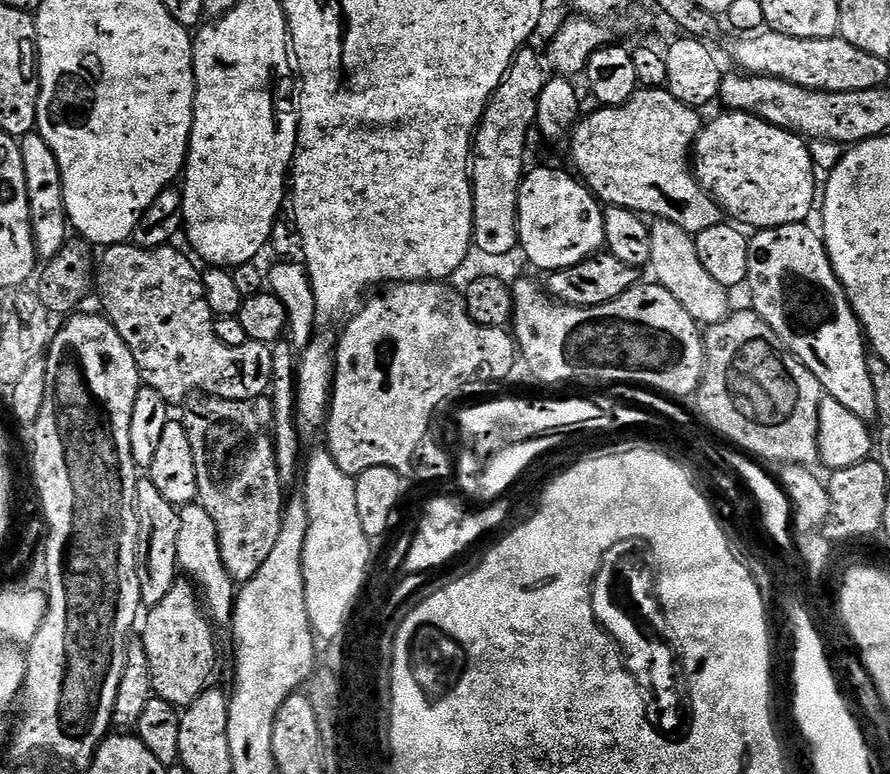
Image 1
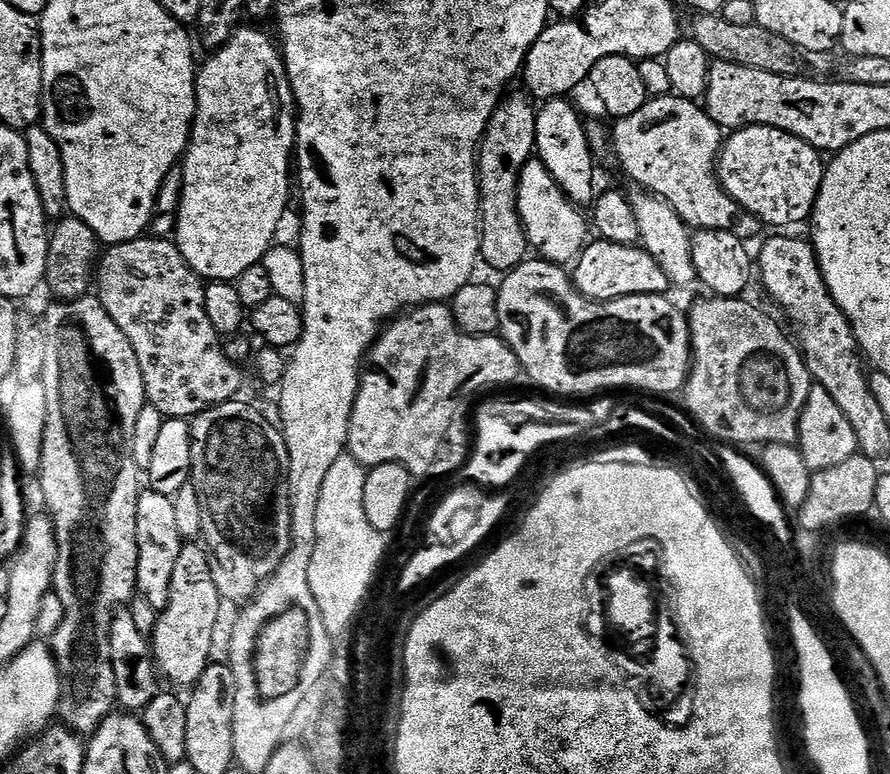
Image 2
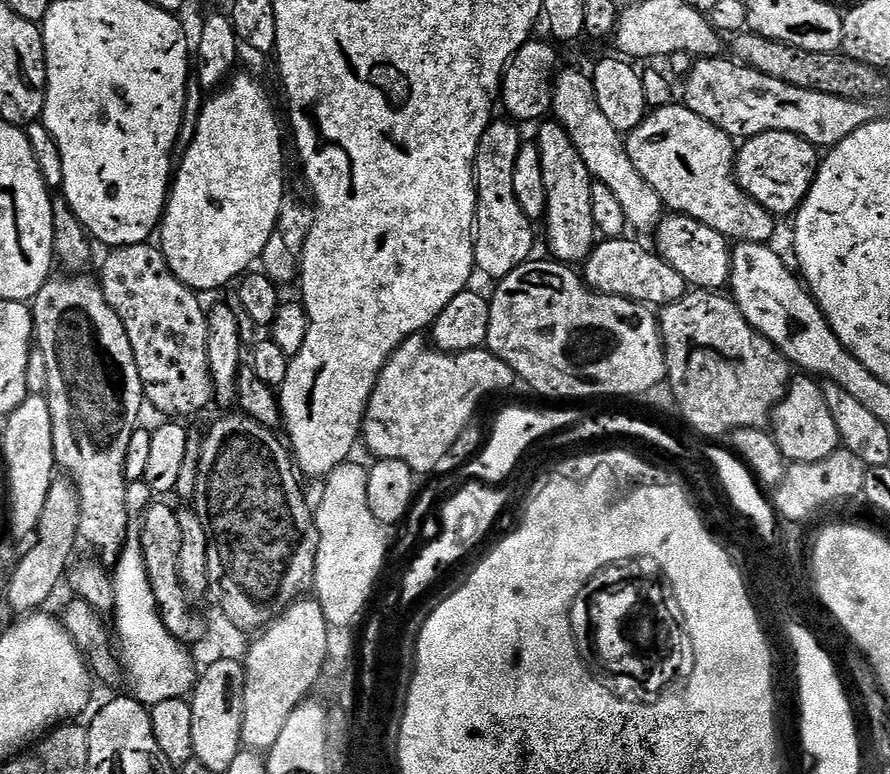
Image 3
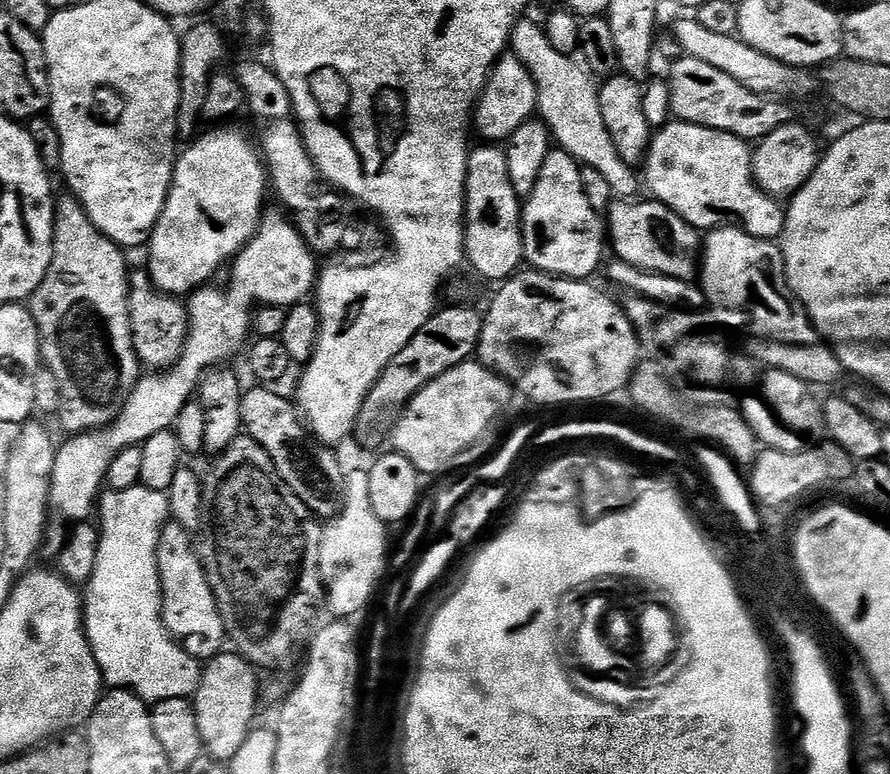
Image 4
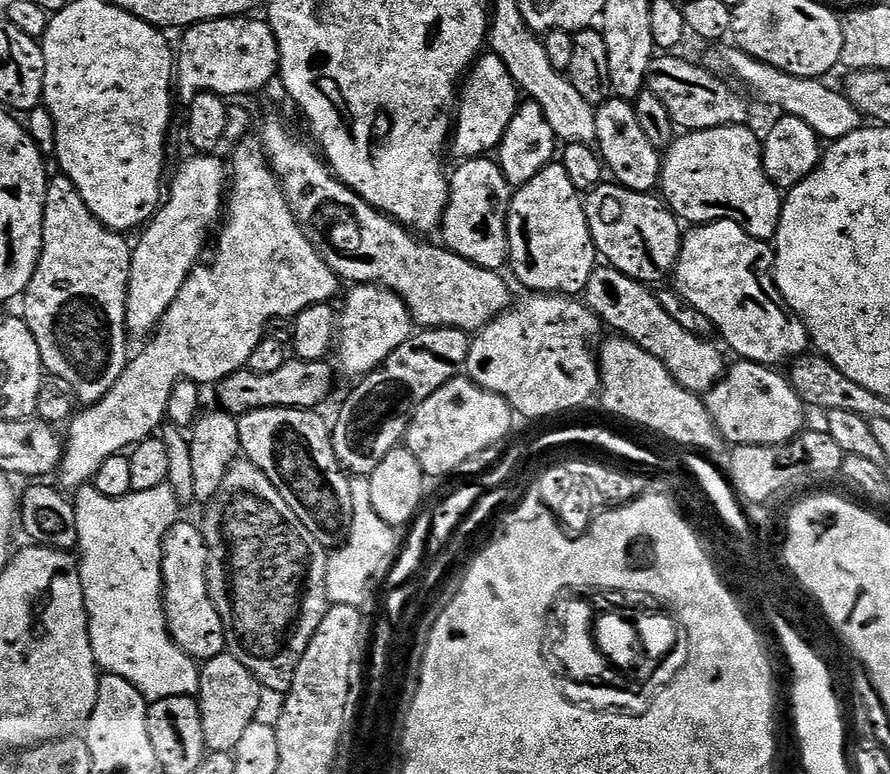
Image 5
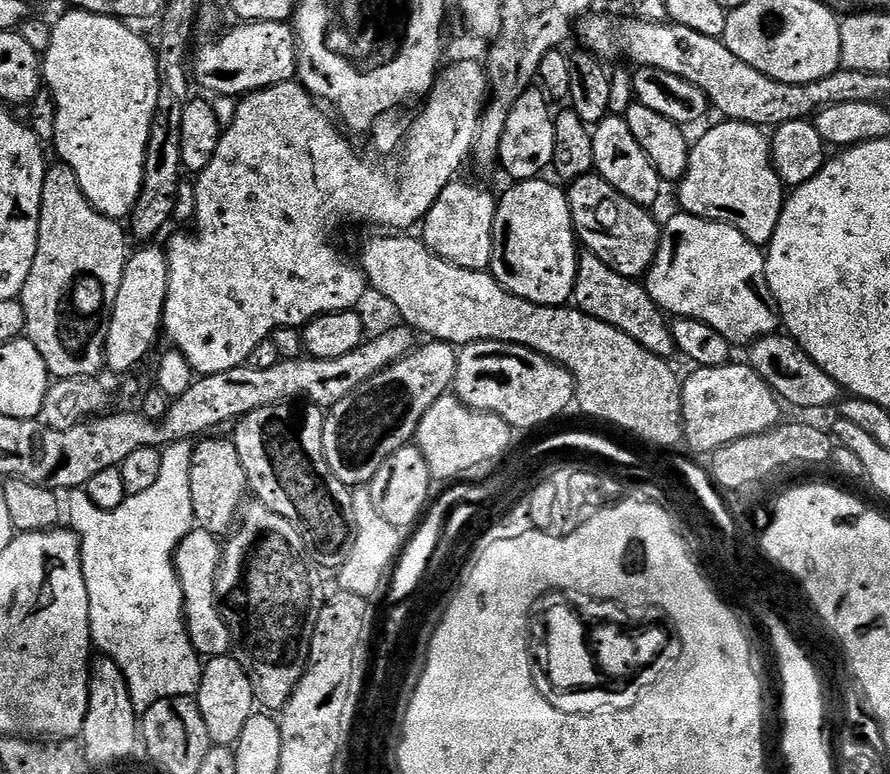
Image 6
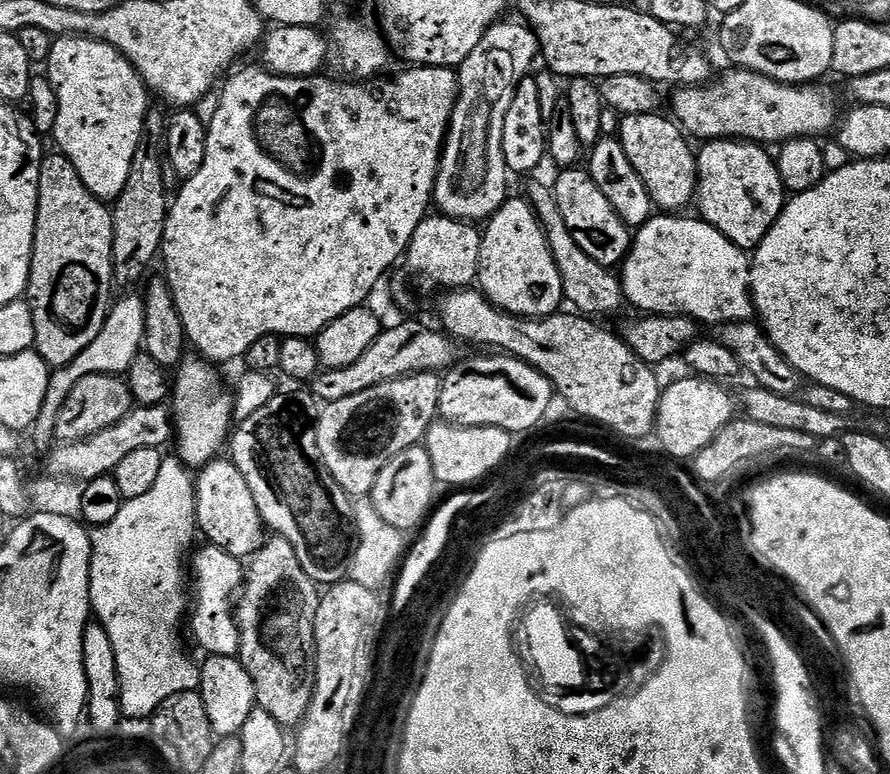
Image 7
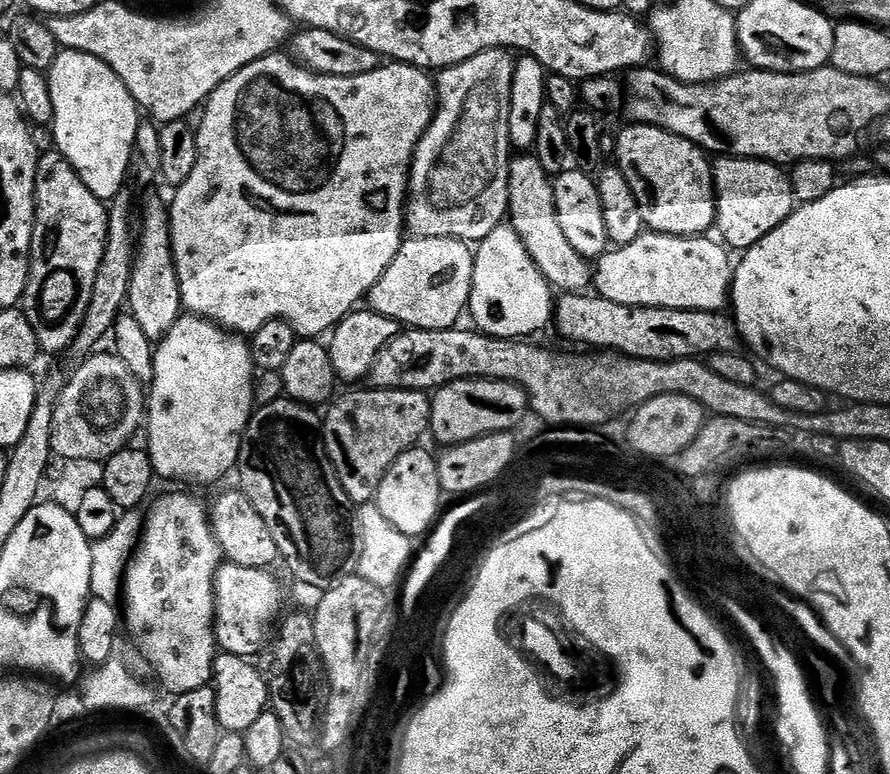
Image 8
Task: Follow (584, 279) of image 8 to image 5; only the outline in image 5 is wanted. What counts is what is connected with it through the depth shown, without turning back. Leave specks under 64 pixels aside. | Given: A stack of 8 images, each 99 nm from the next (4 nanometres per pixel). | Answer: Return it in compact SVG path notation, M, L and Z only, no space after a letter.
M597 266L594 274L590 274L590 282L582 293L583 299L591 312L605 325L613 329L626 340L632 340L646 354L654 354L666 370L686 390L697 394L706 394L724 375L726 363L724 356L711 343L711 339L690 334L662 306L659 295L649 285L631 280L626 274L611 266Z

